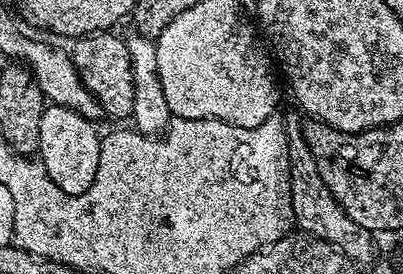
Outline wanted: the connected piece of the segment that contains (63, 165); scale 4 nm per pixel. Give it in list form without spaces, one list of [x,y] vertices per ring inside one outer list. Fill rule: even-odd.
[[[47,106],[40,117],[40,145],[37,154],[48,177],[66,195],[79,195],[92,185],[100,165],[100,131],[91,120],[70,108]]]

